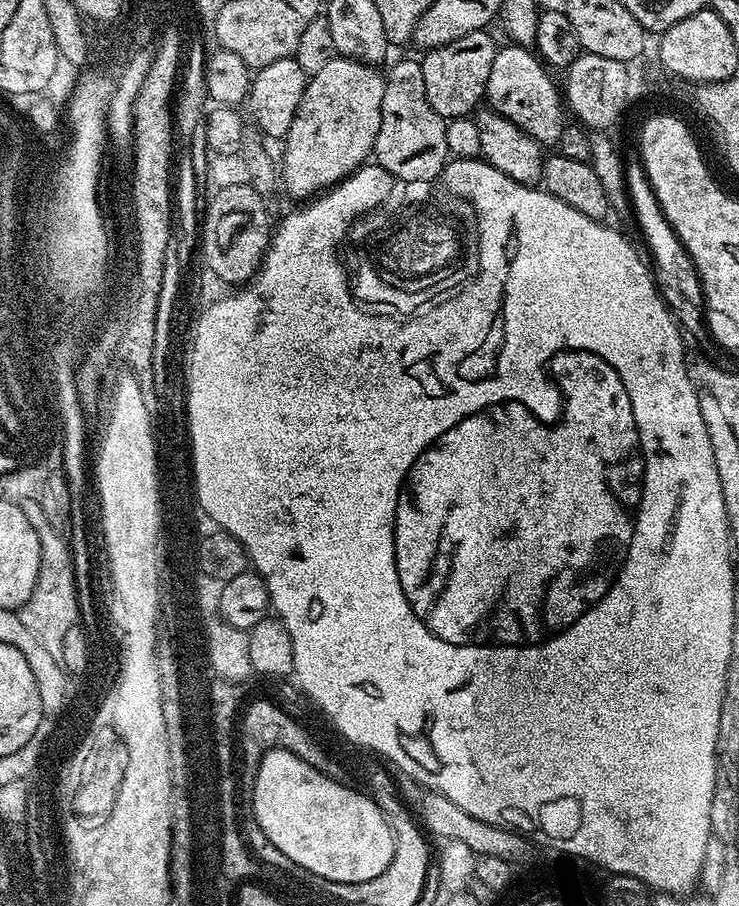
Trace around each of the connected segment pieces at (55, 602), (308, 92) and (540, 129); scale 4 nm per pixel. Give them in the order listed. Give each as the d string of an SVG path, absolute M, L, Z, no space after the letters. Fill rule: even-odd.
M41 527L37 530L40 538L40 568L35 588L31 592L26 604L18 610L18 618L26 630L32 632L38 642L47 649L53 658L62 653L63 638L66 628L74 619L74 592L72 592L72 578L75 576L67 552L60 540L57 540L52 530Z
M337 55L336 59L326 62L326 66L318 70L318 74L307 77L302 102L294 114L294 122L290 122L287 136L282 140L285 184L283 187L289 197L312 198L329 188L334 188L373 155L382 118L385 73L379 72L380 70L379 67L364 64L360 60L349 60L347 56Z
M507 46L501 47L497 51L494 58L494 66L490 69L490 82L486 93L486 104L491 111L502 114L510 122L514 122L514 126L518 126L526 134L530 134L530 138L537 140L542 146L556 146L560 140L566 119L566 108L562 103L562 92L556 84L551 80L549 69L543 60L531 47L528 46Z

